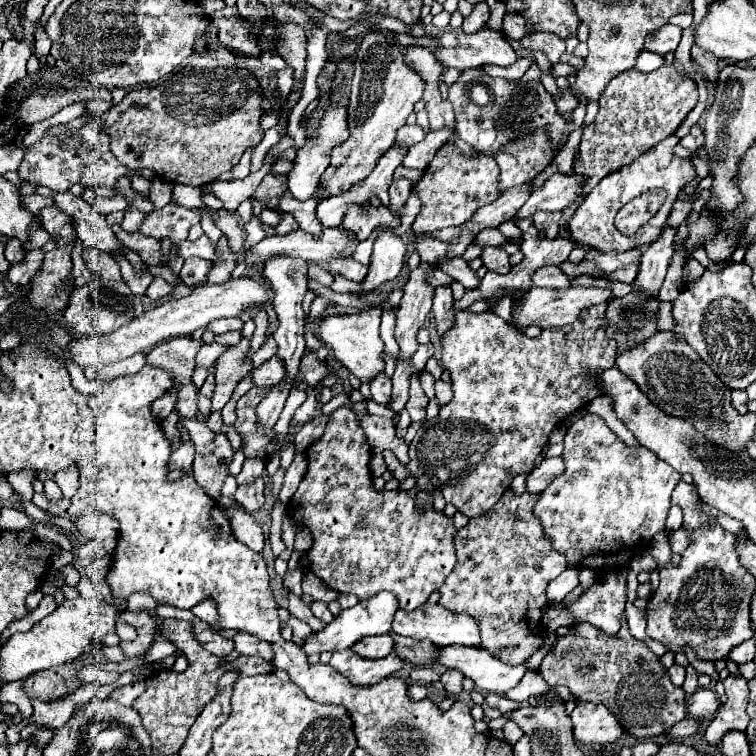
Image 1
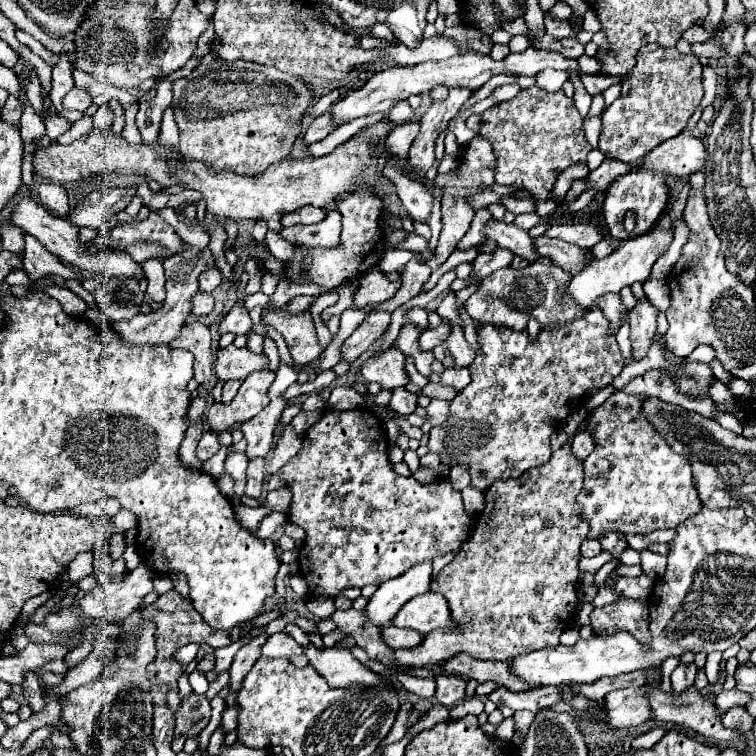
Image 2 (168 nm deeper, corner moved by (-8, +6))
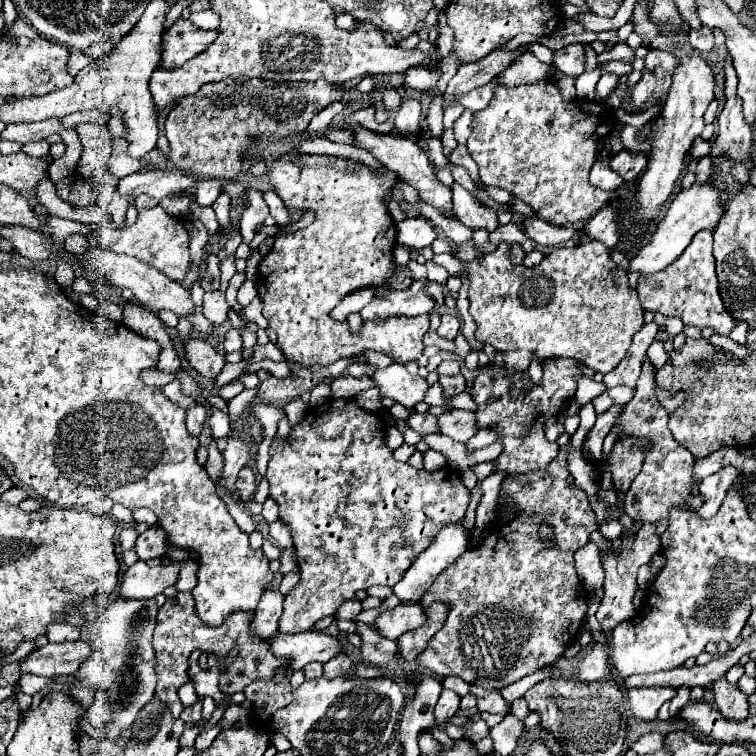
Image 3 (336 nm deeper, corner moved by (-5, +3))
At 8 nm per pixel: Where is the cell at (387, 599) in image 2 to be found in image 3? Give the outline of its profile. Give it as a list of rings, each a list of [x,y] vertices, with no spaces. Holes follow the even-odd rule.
[[[462,521],[442,527],[440,533],[434,537],[432,545],[418,555],[418,559],[412,563],[412,567],[404,573],[402,581],[398,581],[398,583],[392,587],[392,589],[394,589],[394,595],[396,595],[400,601],[418,601],[418,599],[428,591],[428,587],[434,583],[434,579],[436,579],[448,565],[456,563],[456,559],[468,549],[468,537],[470,537],[470,531],[462,525]]]

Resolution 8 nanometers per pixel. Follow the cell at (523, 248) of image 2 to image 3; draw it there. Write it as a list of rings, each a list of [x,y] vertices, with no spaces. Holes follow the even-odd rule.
[[[454,183],[452,193],[454,193],[454,211],[466,227],[470,227],[470,229],[484,227],[490,233],[498,227],[494,209],[480,205],[480,201],[472,193],[468,193],[462,185]]]

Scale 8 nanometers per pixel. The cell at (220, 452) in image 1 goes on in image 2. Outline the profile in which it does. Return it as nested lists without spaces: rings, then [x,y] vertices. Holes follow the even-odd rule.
[[[213,432],[203,433],[198,446],[197,446],[197,457],[200,460],[209,460],[213,454],[217,454],[221,448],[217,436]]]

